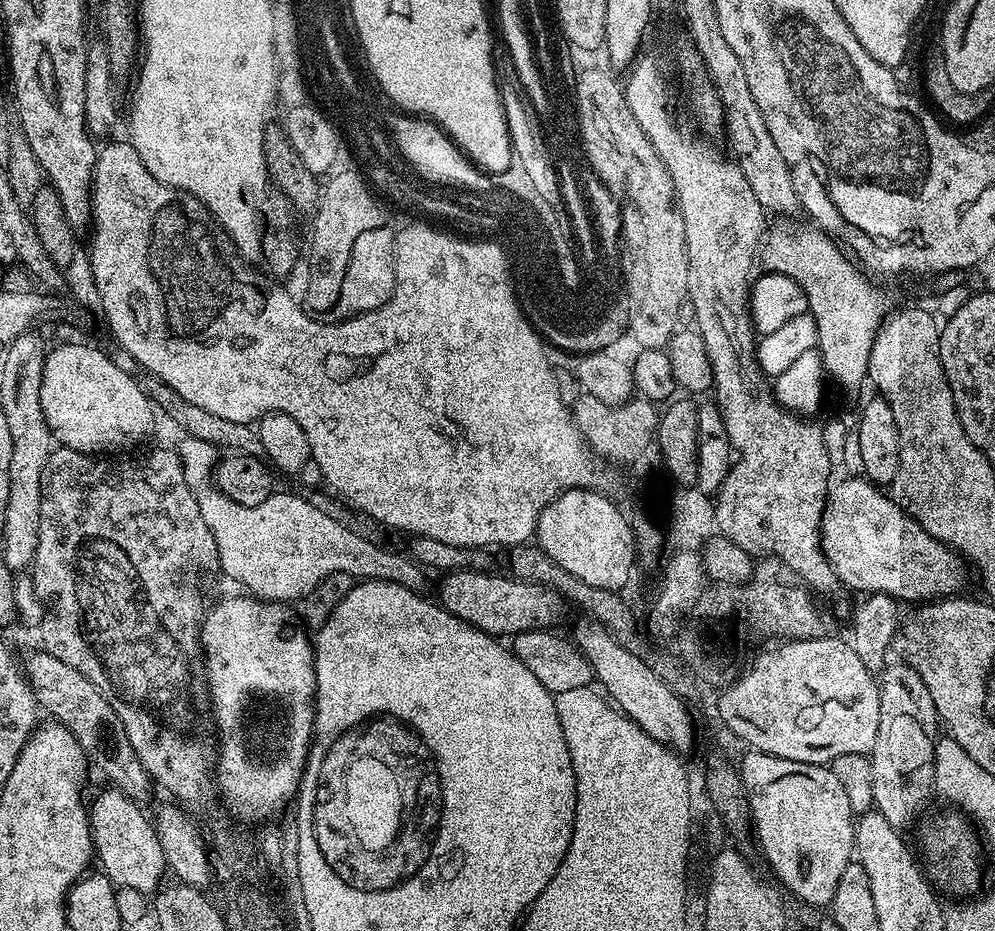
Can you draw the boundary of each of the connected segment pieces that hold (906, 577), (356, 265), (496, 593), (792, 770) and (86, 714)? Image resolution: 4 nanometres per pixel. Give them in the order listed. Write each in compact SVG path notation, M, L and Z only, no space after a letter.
M867 478L844 480L841 484L833 483L824 503L820 519L820 551L824 560L834 570L845 589L853 588L859 594L885 592L897 602L916 600L928 602L933 598L952 598L964 584L966 564L951 548L938 542L903 508L891 495L883 496L881 489Z
M382 212L380 222L354 234L336 288L306 288L303 293L304 300L302 296L302 307L311 320L323 324L337 324L349 320L352 316L361 316L364 312L381 308L390 299L396 285L396 264L392 261L393 251L389 247L389 244L392 244L389 227Z
M457 570L447 573L441 579L444 581L440 584L440 596L438 595L440 607L446 609L450 614L462 618L475 628L481 628L489 636L497 638L511 638L517 632L529 632L535 628L552 630L557 627L555 624L560 620L562 599L552 588L530 581L517 580L508 574L491 576L490 573L491 571L488 570Z
M755 750L745 753L738 769L748 794L755 843L760 843L769 866L776 871L777 878L797 896L797 901L813 906L831 905L834 890L838 890L838 878L842 878L842 870L846 870L846 866L854 860L857 823L838 778L834 778L831 767L823 764L794 762Z
M37 650L23 661L22 667L28 683L35 694L37 705L52 716L57 723L68 728L77 742L84 748L85 755L99 766L108 782L139 804L146 804L152 796L154 782L141 764L141 760L130 745L121 719L100 688L81 671L66 662L61 662L49 652Z

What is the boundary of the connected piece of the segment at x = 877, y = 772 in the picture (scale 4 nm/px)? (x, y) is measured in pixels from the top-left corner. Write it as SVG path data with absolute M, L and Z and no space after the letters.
M887 663L878 676L878 734L868 757L873 771L875 809L892 827L902 830L921 810L929 794L933 793L934 750L940 723L930 690L921 676L908 664L892 663Z

